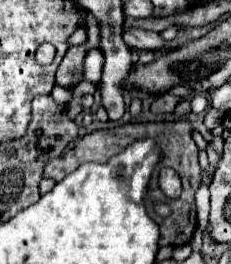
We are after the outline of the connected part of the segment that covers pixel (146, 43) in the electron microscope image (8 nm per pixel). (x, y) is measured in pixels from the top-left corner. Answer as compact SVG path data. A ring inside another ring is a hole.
M128 29L124 35L124 41L128 47L144 49L144 51L158 51L164 47L164 39L160 33L154 31L142 31L142 29Z

